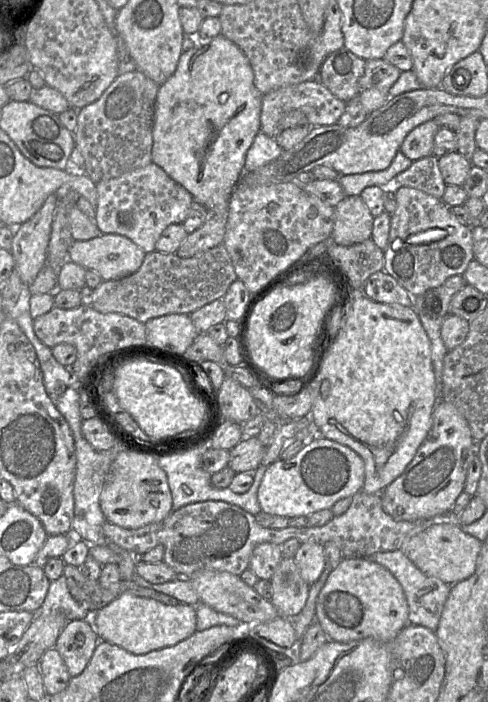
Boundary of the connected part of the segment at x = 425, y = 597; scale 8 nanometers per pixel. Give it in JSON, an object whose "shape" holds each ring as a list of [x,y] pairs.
{"shape":[[[402,549],[379,552],[371,555],[370,557],[349,557],[349,558],[366,558],[388,569],[402,586],[404,594],[406,596],[409,608],[408,623],[413,625],[424,626],[432,630],[433,632],[436,632],[445,602],[451,591],[451,585],[443,582],[442,580],[436,577],[427,576],[408,558],[408,556],[404,553]]]}

